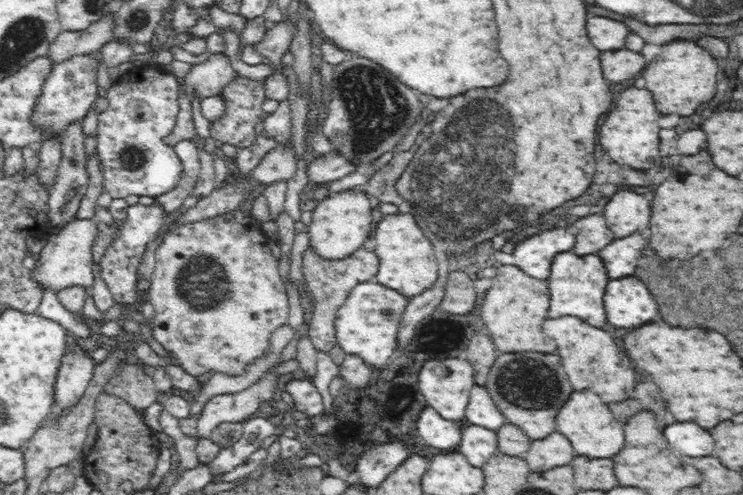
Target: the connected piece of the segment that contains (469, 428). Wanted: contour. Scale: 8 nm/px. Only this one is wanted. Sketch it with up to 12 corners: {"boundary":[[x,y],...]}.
{"boundary":[[462,424],[458,451],[476,468],[498,453],[497,431]]}

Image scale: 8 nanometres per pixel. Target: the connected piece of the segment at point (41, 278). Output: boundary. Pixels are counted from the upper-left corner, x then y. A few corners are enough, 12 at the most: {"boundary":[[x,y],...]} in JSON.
{"boundary":[[95,218],[47,238],[31,279],[42,290],[93,288]]}

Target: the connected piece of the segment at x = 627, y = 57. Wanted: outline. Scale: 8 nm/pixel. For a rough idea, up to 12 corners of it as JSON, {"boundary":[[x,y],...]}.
{"boundary":[[630,50],[602,54],[608,82],[624,82],[644,70],[644,56]]}

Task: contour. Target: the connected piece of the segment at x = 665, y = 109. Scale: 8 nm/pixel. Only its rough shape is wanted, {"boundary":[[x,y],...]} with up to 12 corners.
{"boundary":[[676,40],[642,76],[662,114],[692,116],[716,94],[718,62]]}

